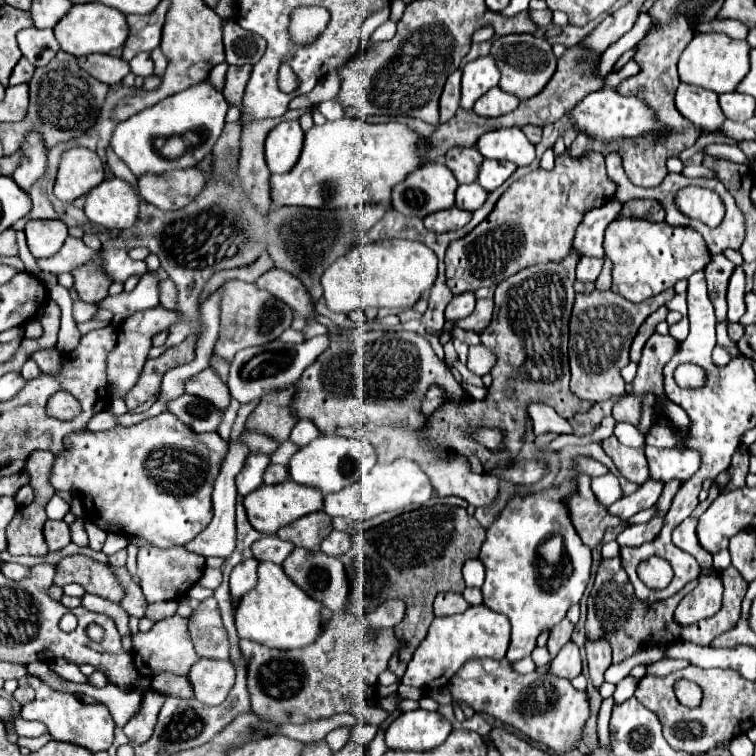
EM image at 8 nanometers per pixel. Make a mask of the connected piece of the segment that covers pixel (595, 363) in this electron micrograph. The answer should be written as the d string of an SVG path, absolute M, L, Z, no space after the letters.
M594 290L590 294L576 294L572 316L570 316L570 390L590 402L604 402L614 396L624 394L624 380L620 376L620 370L630 362L628 350L630 344L642 326L642 322L660 308L660 304L666 304L674 296L674 290L664 290L662 294L648 298L646 302L632 304L612 290L600 292Z

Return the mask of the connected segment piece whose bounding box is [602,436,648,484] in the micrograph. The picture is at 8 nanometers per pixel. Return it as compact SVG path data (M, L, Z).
M614 436L606 438L602 444L604 444L604 452L614 460L618 472L626 480L634 484L644 484L648 480L648 462L644 456L644 448L622 446Z

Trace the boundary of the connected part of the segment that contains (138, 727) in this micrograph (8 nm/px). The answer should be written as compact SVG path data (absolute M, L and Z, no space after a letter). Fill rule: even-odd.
M151 688L144 690L144 694L142 694L142 704L140 704L140 712L124 726L126 736L128 736L134 744L144 744L144 742L150 739L165 699L166 696L154 692Z

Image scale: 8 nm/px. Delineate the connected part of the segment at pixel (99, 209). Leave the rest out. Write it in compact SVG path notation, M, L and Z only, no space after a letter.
M110 178L86 194L84 214L108 230L126 230L136 222L138 206L140 200L132 186L120 178Z

